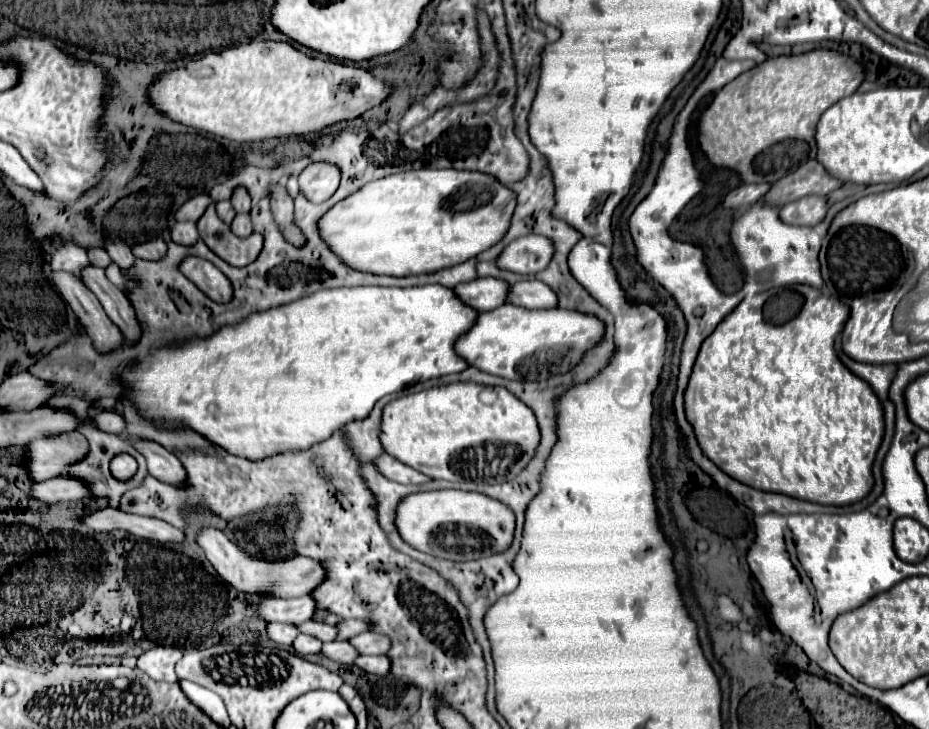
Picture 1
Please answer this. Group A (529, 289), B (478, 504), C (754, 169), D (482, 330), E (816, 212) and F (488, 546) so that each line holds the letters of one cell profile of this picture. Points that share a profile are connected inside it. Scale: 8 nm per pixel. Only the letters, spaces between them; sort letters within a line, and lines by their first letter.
A
B F
C
D
E

